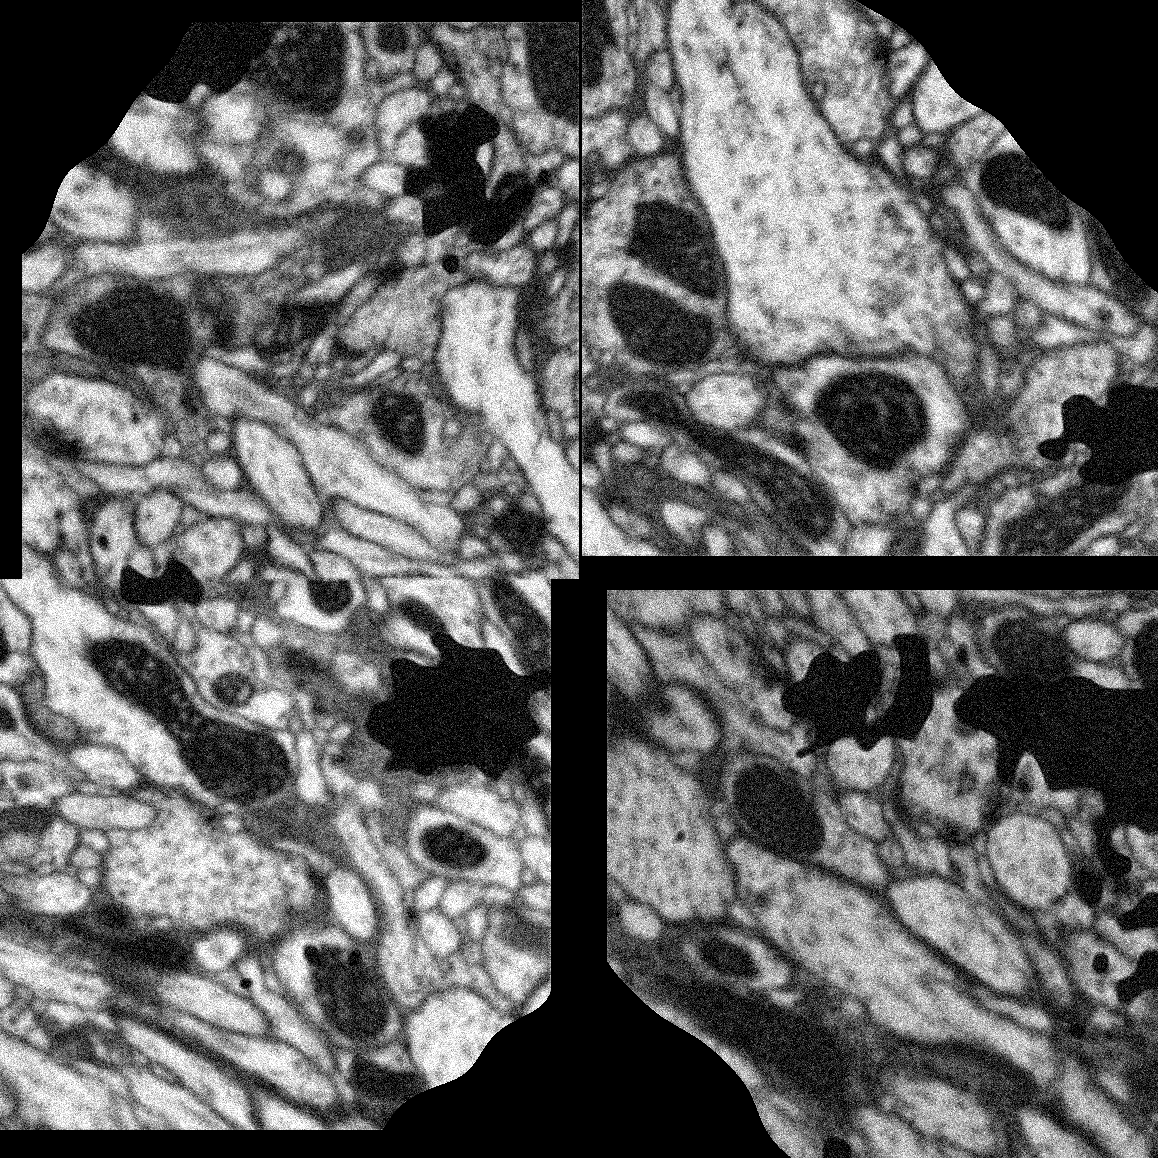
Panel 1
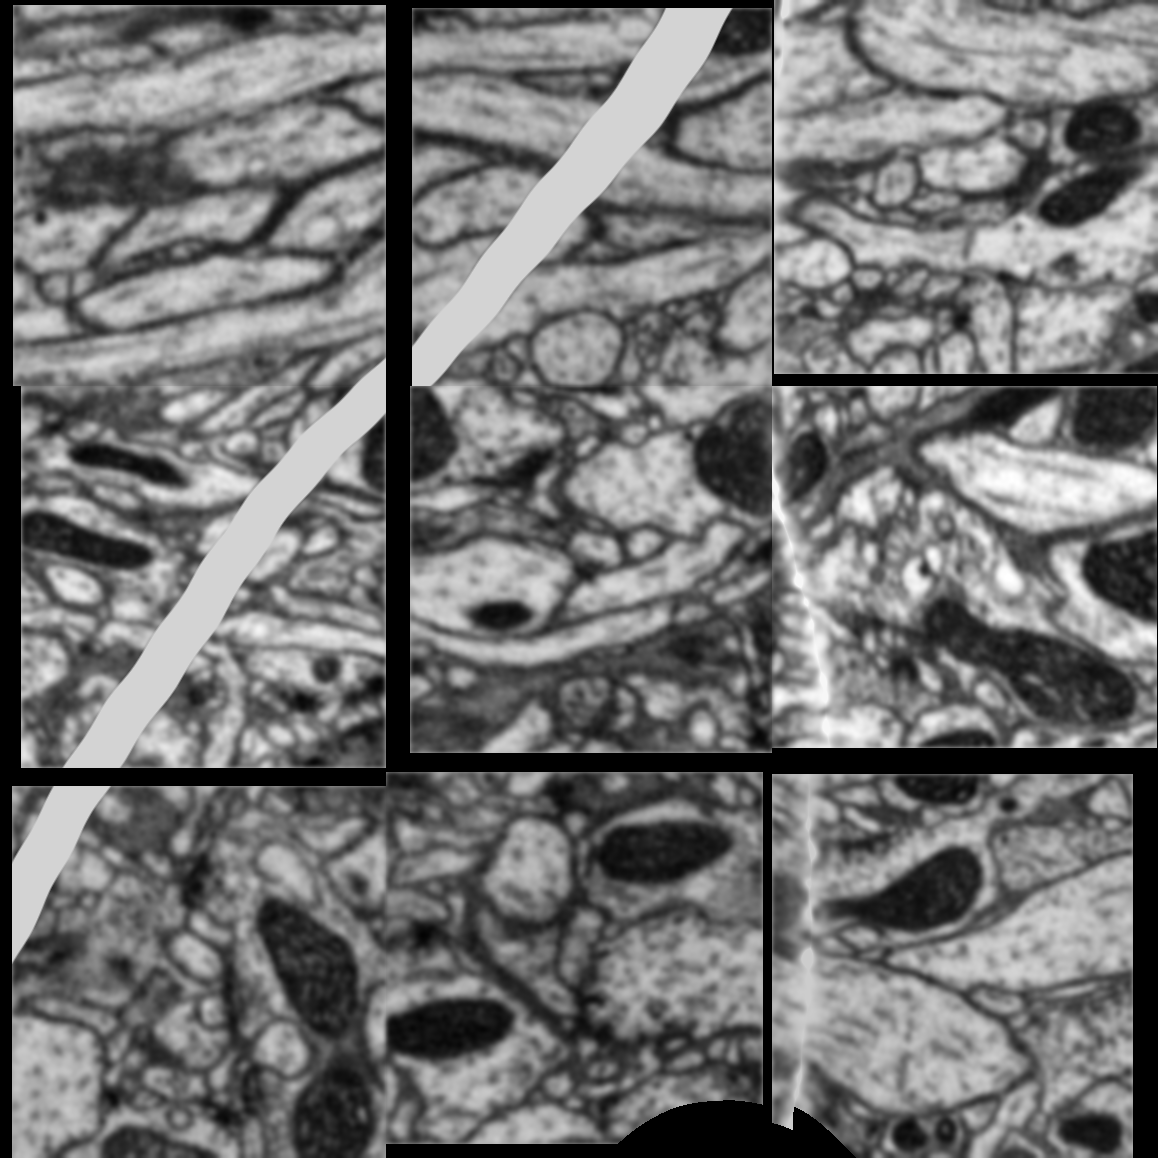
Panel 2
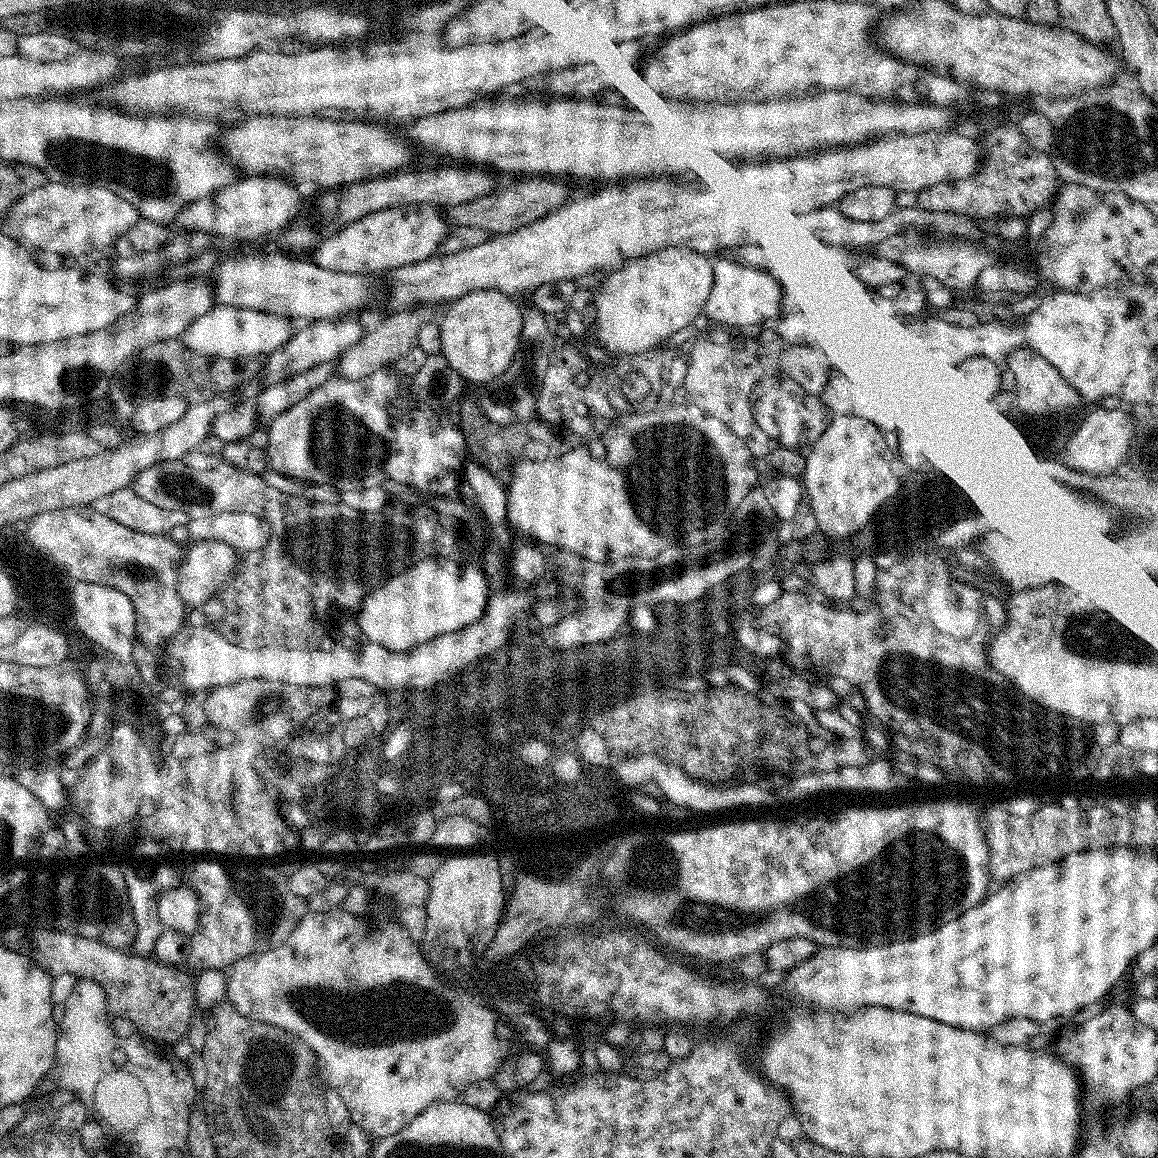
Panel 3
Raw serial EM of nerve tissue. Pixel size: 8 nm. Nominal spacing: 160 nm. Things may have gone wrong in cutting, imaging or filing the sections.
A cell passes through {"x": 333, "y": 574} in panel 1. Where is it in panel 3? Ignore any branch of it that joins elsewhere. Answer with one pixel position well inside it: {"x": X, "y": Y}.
{"x": 783, "y": 495}

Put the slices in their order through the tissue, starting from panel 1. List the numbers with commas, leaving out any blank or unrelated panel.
1, 2, 3

